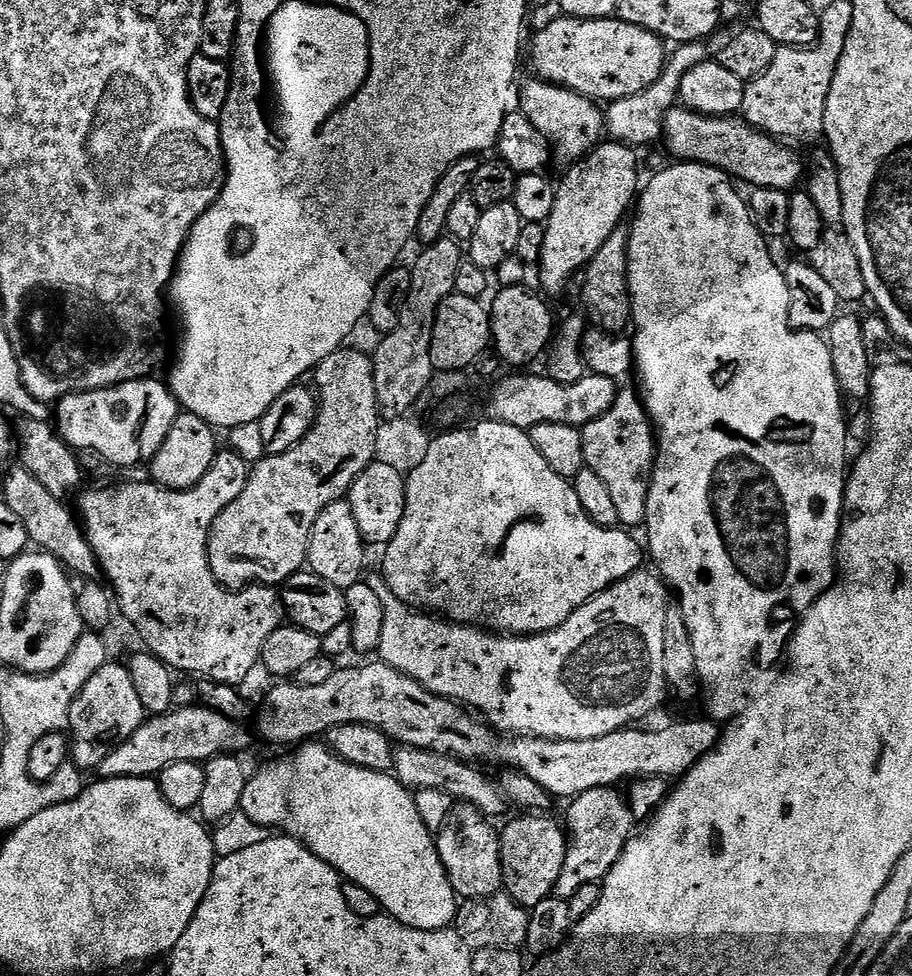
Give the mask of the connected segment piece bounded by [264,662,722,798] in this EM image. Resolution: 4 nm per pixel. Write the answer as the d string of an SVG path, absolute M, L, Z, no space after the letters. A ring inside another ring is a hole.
M375 663L364 664L361 668L341 667L333 676L326 678L326 682L317 684L276 682L268 692L268 705L264 708L265 738L280 744L296 746L301 742L323 737L329 730L343 724L369 724L382 729L388 737L401 745L427 748L430 751L454 756L460 761L497 760L498 763L504 764L500 766L519 770L528 778L534 778L538 786L548 791L549 797L575 798L586 790L619 785L619 780L628 782L633 778L645 776L679 778L715 748L722 731L721 725L716 725L712 720L684 720L681 724L672 724L669 728L658 729L657 732L643 732L640 726L629 726L619 728L617 732L605 731L604 736L592 736L589 740L547 740L539 734L499 736L500 732L495 727L485 722L479 715L473 714L465 705L455 700L448 700L445 696L439 696L405 672L391 668L389 664Z

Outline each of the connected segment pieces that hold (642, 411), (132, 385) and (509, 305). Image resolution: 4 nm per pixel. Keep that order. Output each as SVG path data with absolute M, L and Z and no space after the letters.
M619 391L614 406L588 423L583 434L583 458L585 467L602 477L602 482L614 497L621 514L628 512L636 518L643 517L648 501L648 482L655 463L655 433L639 393Z
M156 379L124 380L106 388L68 393L55 405L55 427L74 450L89 448L120 468L138 463L143 456L150 462L182 411L171 387Z
M528 286L501 287L496 297L491 297L490 315L492 317L491 343L496 348L505 365L528 364L545 355L546 349L554 339L552 312L545 297L539 291L531 292Z

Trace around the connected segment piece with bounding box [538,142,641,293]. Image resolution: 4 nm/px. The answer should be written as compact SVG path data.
M601 142L588 156L565 171L568 173L564 181L559 181L554 210L546 222L546 242L538 265L545 293L562 291L576 271L577 275L587 268L594 254L602 250L602 242L606 242L625 219L628 207L631 204L633 207L641 184L636 173L640 164L632 152L635 151L626 144Z

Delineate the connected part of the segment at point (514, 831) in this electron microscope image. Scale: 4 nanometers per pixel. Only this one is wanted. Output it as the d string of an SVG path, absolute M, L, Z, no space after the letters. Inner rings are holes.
M520 814L517 820L512 820L505 826L504 832L502 828L499 833L500 865L504 871L504 888L508 895L529 910L555 893L558 874L562 874L562 862L566 862L568 837L565 829L561 825L559 828L550 817L544 815L548 814Z

